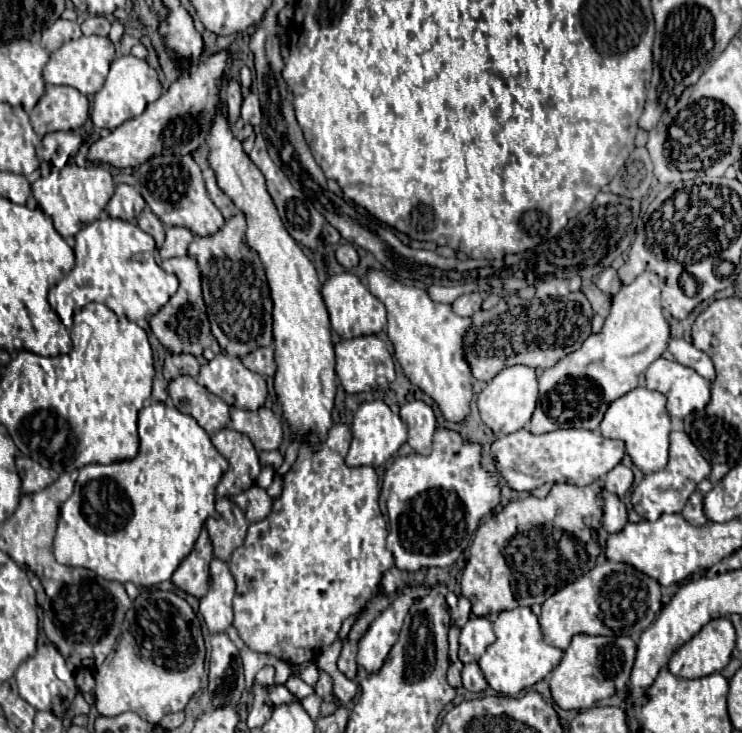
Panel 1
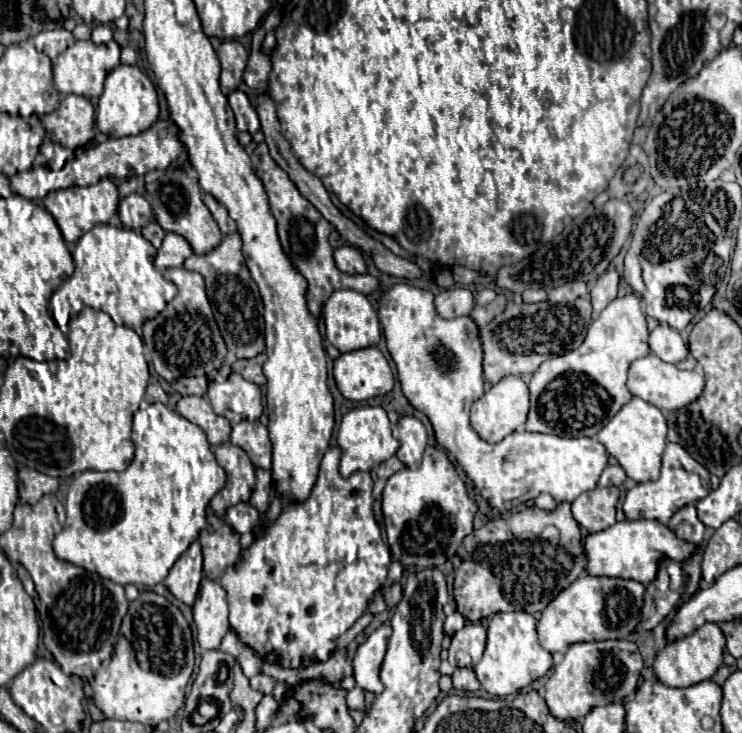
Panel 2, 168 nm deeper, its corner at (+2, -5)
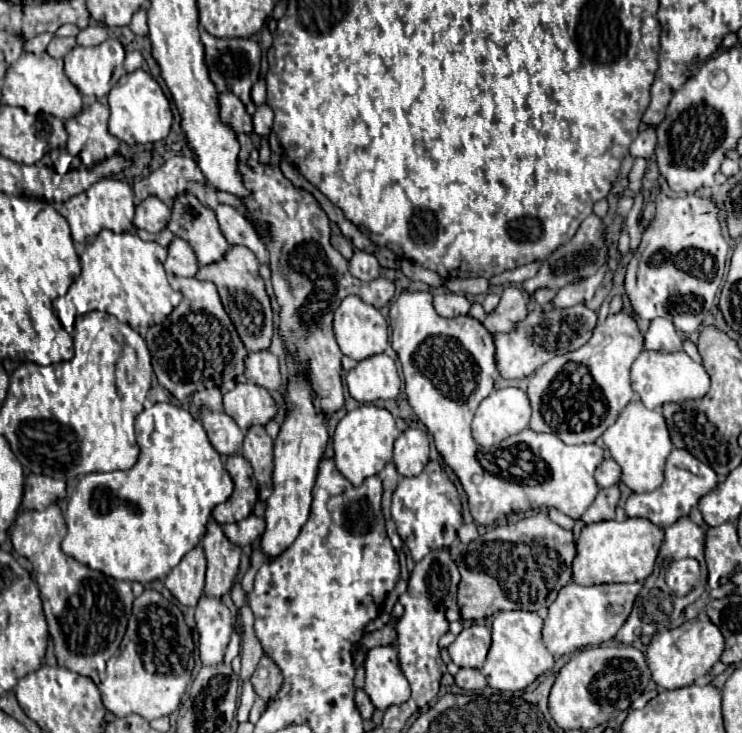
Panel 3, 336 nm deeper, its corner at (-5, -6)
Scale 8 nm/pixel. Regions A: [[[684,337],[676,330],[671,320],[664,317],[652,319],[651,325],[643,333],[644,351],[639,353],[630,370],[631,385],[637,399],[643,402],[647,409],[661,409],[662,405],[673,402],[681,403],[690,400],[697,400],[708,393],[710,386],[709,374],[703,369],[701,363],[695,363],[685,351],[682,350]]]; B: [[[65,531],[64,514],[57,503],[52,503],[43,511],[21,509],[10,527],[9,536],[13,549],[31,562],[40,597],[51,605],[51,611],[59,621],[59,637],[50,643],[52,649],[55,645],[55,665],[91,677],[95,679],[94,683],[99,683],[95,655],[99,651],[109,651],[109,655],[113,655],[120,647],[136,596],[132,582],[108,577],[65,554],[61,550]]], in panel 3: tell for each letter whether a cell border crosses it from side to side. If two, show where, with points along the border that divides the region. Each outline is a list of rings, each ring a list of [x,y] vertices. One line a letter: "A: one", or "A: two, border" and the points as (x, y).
A: two, border (644, 350), (652, 349), (665, 352), (681, 350)
B: one

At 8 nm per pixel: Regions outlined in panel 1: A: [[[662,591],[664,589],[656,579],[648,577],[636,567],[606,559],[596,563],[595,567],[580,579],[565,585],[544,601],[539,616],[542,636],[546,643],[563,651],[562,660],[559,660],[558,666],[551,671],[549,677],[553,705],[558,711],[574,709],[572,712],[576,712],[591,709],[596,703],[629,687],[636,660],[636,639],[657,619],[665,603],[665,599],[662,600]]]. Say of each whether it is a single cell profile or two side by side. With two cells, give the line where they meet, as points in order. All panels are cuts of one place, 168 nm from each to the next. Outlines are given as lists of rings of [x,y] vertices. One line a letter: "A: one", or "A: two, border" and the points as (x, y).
A: two, border (635, 639), (629, 635), (614, 636), (578, 633), (570, 640), (563, 651)

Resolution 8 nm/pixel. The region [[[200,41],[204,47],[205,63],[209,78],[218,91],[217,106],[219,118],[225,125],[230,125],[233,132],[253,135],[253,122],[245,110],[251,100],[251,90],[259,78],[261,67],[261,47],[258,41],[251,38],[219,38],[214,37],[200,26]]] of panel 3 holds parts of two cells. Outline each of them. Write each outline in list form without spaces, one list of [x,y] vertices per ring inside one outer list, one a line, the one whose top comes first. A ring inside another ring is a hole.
[[[200,26],[200,41],[204,47],[205,63],[209,72],[209,78],[218,93],[231,92],[244,104],[251,100],[251,90],[259,78],[261,67],[261,47],[258,41],[251,38],[219,38],[214,37]]]
[[[231,92],[218,93],[217,106],[219,118],[225,125],[230,125],[233,132],[253,135],[253,122],[245,110],[246,104]]]

